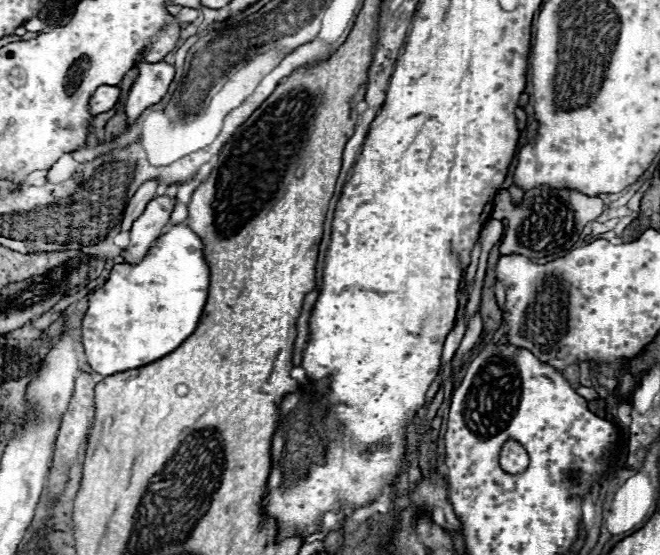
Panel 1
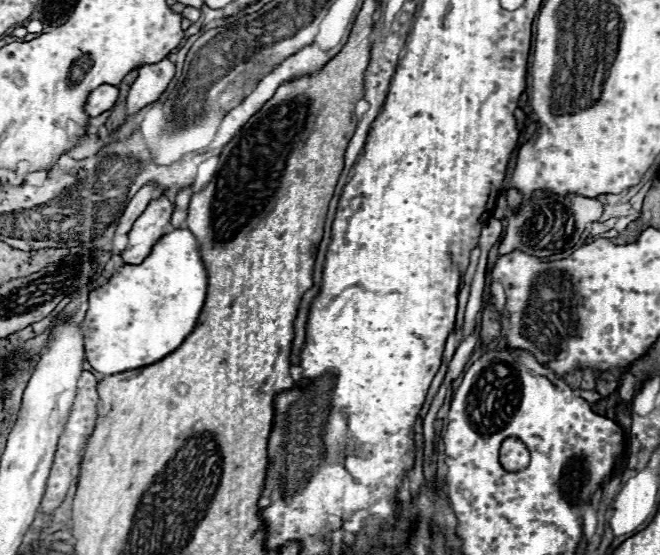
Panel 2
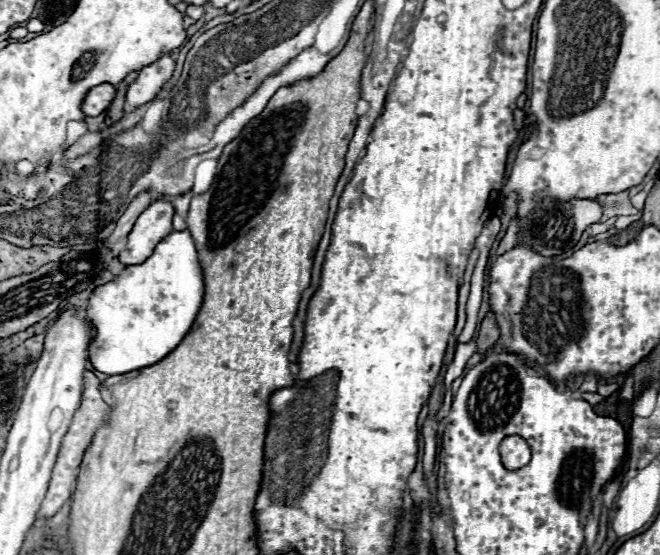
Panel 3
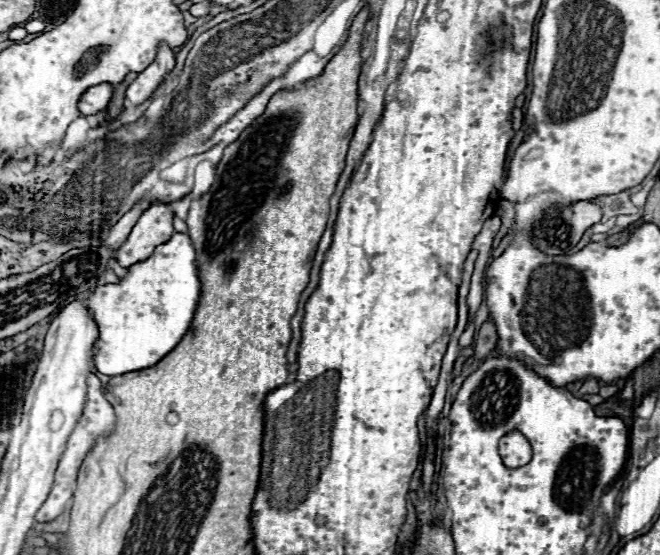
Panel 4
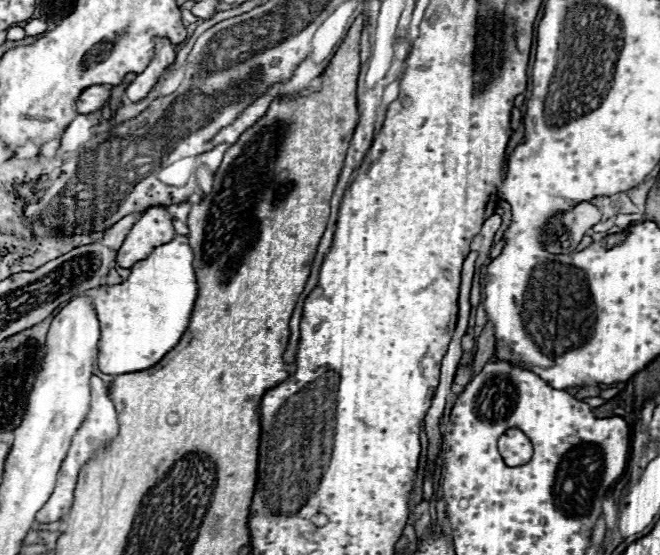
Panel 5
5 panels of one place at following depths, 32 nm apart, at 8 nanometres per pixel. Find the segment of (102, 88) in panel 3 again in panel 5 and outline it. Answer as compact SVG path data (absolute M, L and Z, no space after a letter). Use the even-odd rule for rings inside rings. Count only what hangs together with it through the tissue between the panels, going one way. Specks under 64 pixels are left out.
M108 84L90 86L80 94L76 108L78 108L80 114L92 114L96 110L102 110L106 106L108 98L110 98L110 86Z

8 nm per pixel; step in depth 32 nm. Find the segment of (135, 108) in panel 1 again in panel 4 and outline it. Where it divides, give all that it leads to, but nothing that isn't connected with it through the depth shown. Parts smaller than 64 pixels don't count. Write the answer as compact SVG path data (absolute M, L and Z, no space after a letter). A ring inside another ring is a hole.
M162 46L158 50L156 60L138 74L138 78L128 86L126 90L126 98L130 100L130 106L138 106L142 102L146 102L156 88L164 82L164 78L172 72L174 68L174 52L166 46Z

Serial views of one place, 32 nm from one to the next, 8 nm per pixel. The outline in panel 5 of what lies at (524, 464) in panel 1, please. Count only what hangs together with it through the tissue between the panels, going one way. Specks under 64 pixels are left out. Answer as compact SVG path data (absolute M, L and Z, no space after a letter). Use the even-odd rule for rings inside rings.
M510 428L510 432L506 432L500 438L498 448L500 448L500 454L502 454L502 458L504 458L504 462L508 466L522 466L532 456L532 444L530 444L530 440L518 428Z

